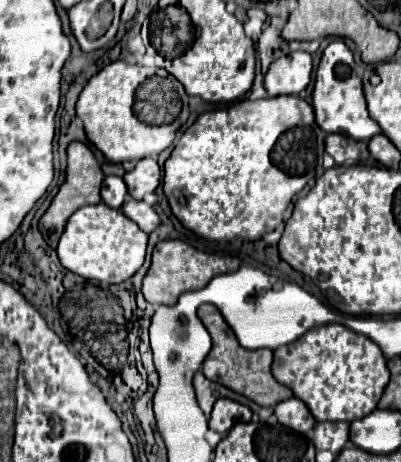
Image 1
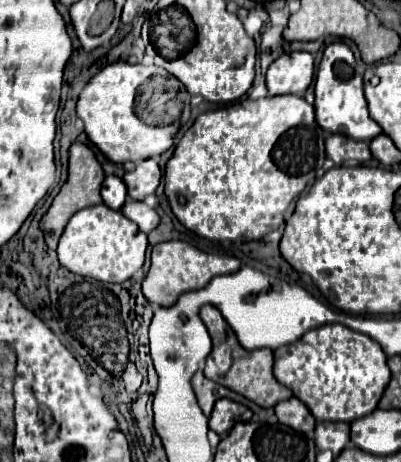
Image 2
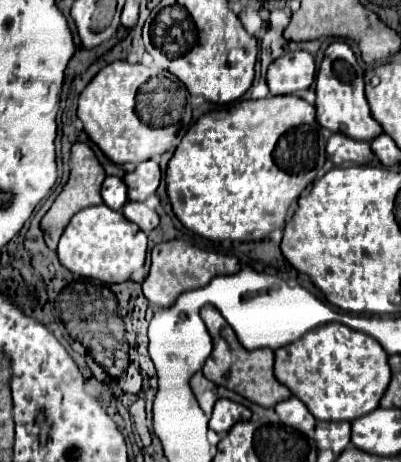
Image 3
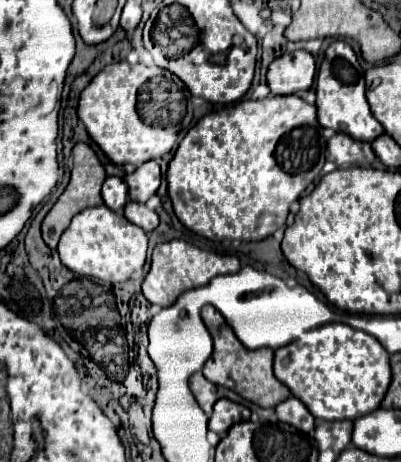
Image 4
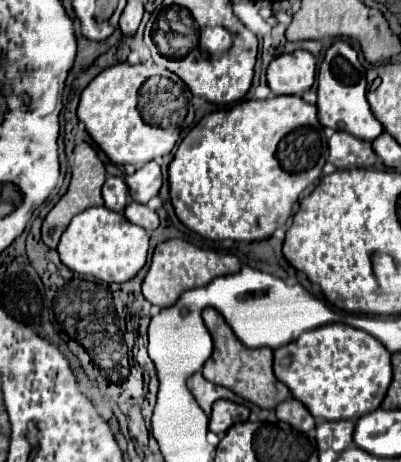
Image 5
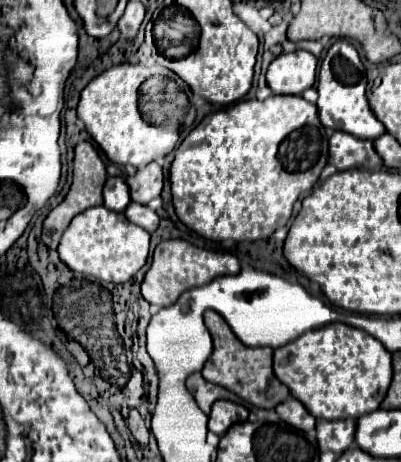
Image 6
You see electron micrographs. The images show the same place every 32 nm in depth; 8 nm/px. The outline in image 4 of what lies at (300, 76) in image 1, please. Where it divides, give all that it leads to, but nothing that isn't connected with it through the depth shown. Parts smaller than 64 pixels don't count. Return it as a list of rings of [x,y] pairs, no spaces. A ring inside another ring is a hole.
[[[296,50],[296,52],[286,52],[284,56],[276,58],[270,66],[268,66],[268,86],[272,94],[292,94],[283,96],[297,96],[298,92],[304,92],[312,86],[314,82],[314,74],[316,74],[316,60],[310,52],[306,50]]]

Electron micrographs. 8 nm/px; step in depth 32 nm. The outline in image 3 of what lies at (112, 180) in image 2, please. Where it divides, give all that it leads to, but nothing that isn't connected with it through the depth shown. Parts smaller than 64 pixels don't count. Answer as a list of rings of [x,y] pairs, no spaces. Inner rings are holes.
[[[108,176],[102,184],[102,198],[104,198],[104,204],[112,210],[120,210],[126,200],[128,200],[128,194],[126,194],[126,184],[118,178],[118,176]]]

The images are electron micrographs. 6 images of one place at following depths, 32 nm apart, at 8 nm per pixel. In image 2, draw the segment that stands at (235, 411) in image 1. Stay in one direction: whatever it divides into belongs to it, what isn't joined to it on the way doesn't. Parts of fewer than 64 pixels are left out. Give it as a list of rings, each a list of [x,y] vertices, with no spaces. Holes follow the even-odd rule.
[[[220,398],[214,404],[212,416],[210,416],[210,430],[218,432],[218,434],[226,434],[240,418],[242,418],[240,404],[236,404],[228,398]]]

